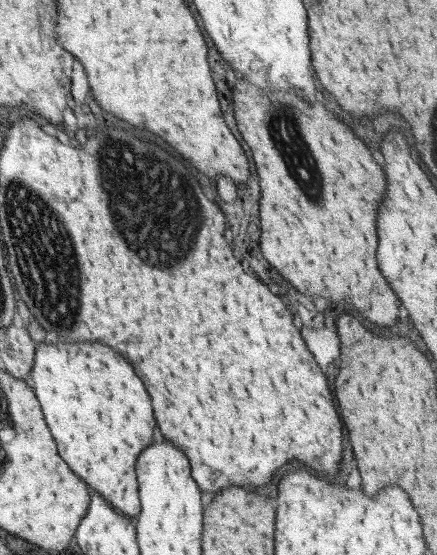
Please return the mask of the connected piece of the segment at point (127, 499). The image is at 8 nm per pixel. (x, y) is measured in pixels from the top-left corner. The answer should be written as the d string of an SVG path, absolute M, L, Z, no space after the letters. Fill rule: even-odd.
M97 343L39 345L31 368L30 382L43 407L45 421L57 441L63 461L71 467L71 471L75 471L75 475L79 475L79 479L87 483L90 491L98 491L112 503L114 509L136 521L140 514L140 497L135 461L139 453L153 443L155 419L151 399L133 367L111 347Z

